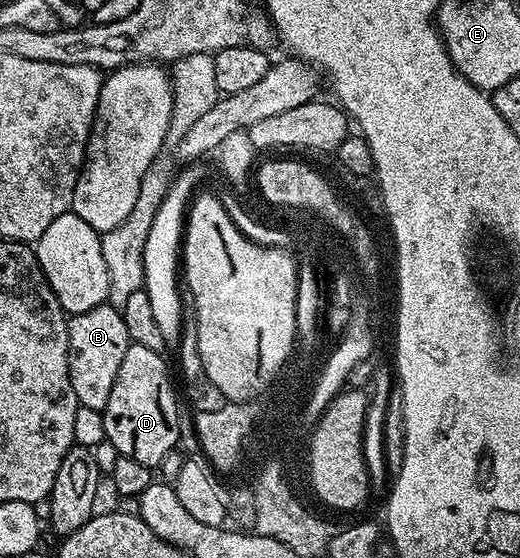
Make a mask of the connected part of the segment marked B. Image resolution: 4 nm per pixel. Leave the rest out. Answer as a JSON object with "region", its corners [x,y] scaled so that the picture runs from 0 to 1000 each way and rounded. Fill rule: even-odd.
{"region":[[[210,543],[177,550],[177,557],[140,563],[131,575],[131,651],[135,652],[135,685],[138,701],[160,733],[196,735],[208,722],[215,686],[223,686],[223,665],[231,665],[231,649],[238,629],[254,616],[246,588],[235,570],[233,552]]]}

